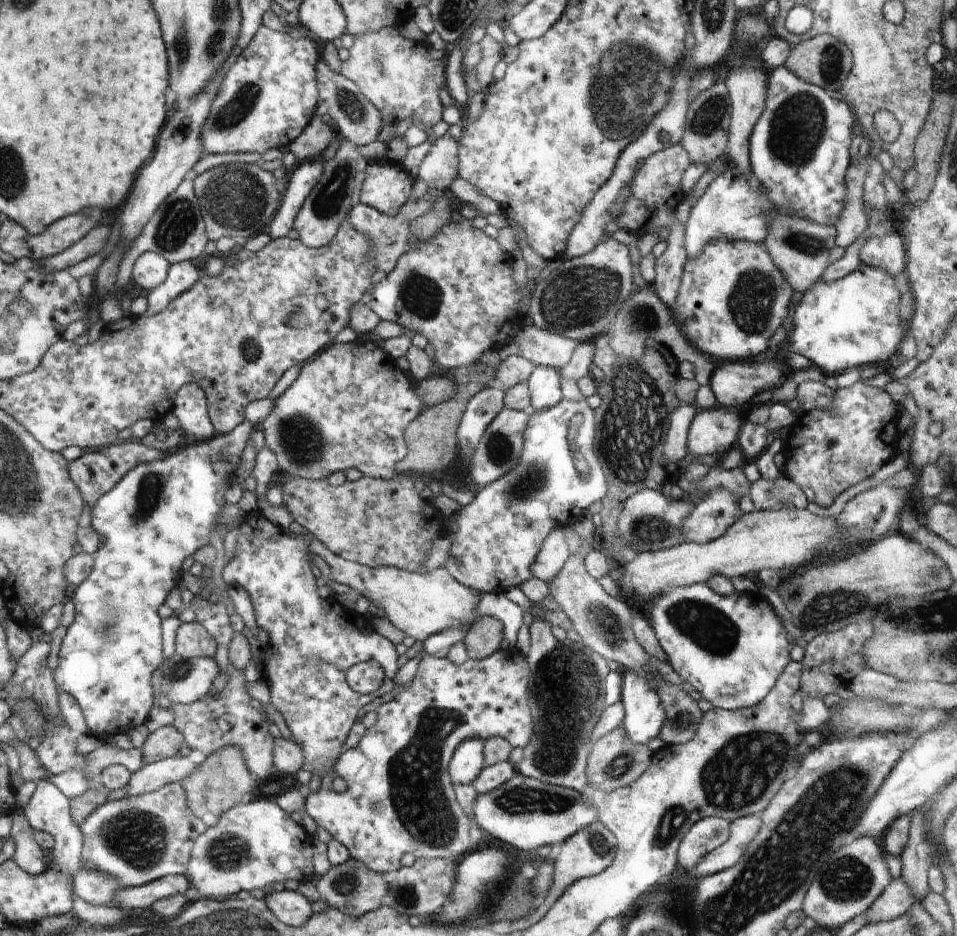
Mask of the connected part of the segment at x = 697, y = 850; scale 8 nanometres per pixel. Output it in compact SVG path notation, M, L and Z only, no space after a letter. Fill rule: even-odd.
M704 817L694 827L690 827L680 844L678 862L685 869L693 869L695 864L707 854L722 846L729 837L732 825L723 818Z

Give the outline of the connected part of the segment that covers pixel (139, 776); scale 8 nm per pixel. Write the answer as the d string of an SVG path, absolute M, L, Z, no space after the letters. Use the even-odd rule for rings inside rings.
M177 756L148 763L131 774L128 797L159 791L163 786L178 783L197 769L197 764L188 757Z

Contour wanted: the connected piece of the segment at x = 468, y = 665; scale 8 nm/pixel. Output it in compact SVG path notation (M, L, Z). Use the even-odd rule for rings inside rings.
M514 645L512 648L501 648L494 654L481 659L466 659L462 664L454 664L448 657L438 658L432 655L419 656L420 663L418 664L417 674L414 679L408 684L406 688L401 690L396 697L391 697L385 702L377 703L372 709L378 715L378 720L374 726L367 728L364 736L361 738L359 744L351 748L346 748L342 751L336 762L333 764L331 773L326 775L321 780L321 785L312 791L305 798L305 810L308 816L314 819L318 826L322 826L324 830L328 830L332 834L332 838L338 840L340 844L344 844L349 849L350 858L362 861L368 868L377 873L392 872L398 869L400 865L400 858L411 852L415 858L424 857L425 859L451 859L454 860L460 854L466 854L470 850L470 828L472 828L472 820L466 816L466 812L457 800L453 784L449 775L449 764L453 760L453 755L464 740L476 735L482 737L484 740L490 737L502 737L507 740L513 747L524 748L529 742L530 737L534 732L534 722L528 704L528 691L530 689L530 678L532 672L530 664L526 656ZM340 776L348 785L348 790L343 794L338 794L332 790L332 780Z

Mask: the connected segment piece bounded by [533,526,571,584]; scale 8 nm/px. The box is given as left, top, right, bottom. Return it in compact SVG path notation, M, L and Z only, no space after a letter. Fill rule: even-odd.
M563 526L550 532L533 565L534 577L546 584L552 582L571 555L564 536Z

